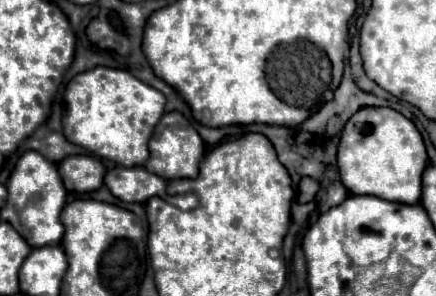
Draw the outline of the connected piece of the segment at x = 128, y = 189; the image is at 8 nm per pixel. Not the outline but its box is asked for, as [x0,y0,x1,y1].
[105,166,167,202]

